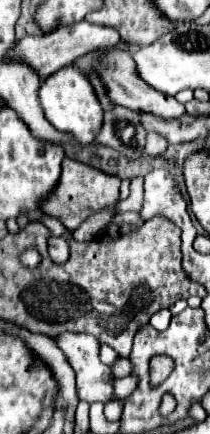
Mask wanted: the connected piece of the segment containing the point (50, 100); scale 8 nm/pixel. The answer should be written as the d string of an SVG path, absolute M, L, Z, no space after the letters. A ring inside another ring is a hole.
M69 65L53 75L49 75L45 81L39 85L39 101L43 107L43 113L47 121L65 133L73 133L81 145L91 143L97 137L97 131L101 129L101 119L103 119L103 109L97 99L97 93L87 79L85 73L81 73L75 65Z

